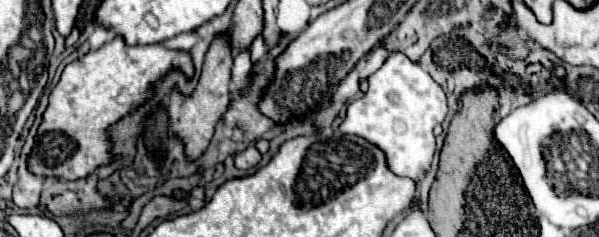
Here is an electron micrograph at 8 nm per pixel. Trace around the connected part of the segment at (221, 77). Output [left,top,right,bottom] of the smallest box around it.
[167,37,233,161]

